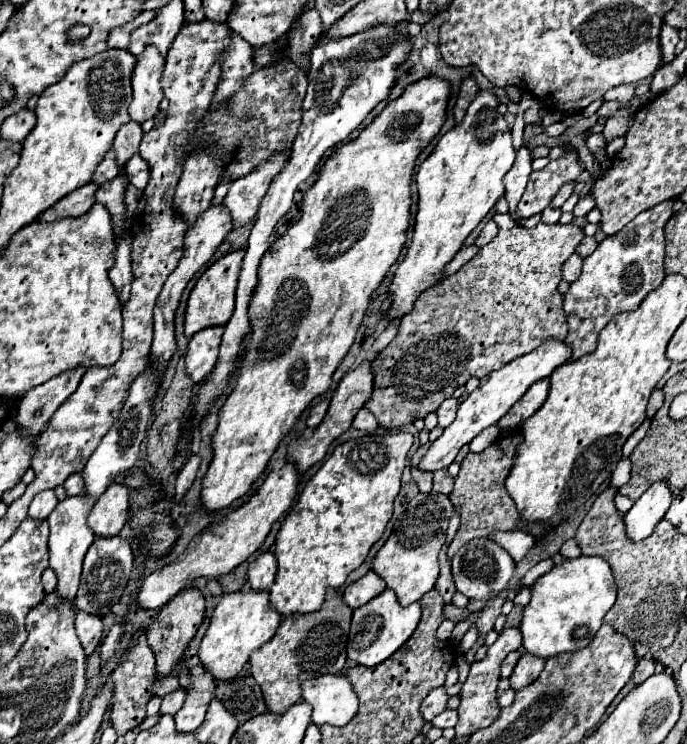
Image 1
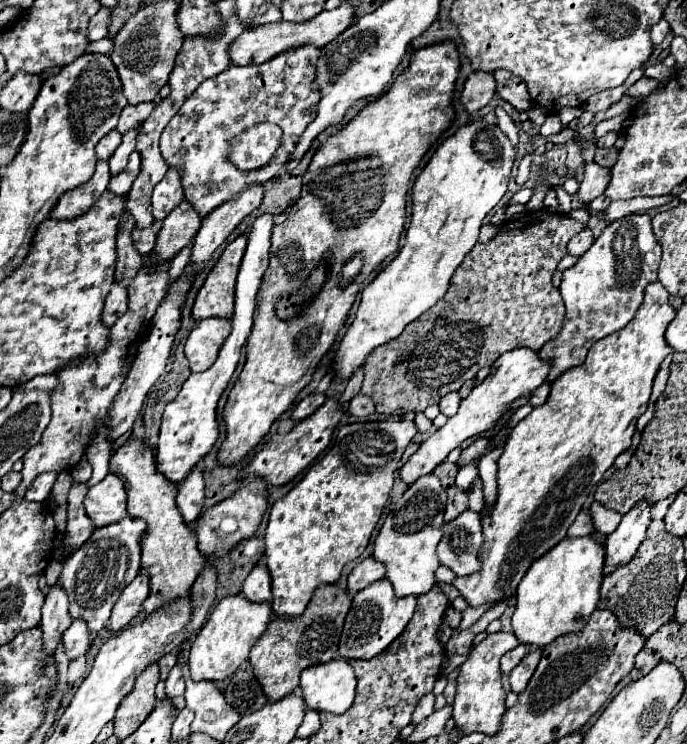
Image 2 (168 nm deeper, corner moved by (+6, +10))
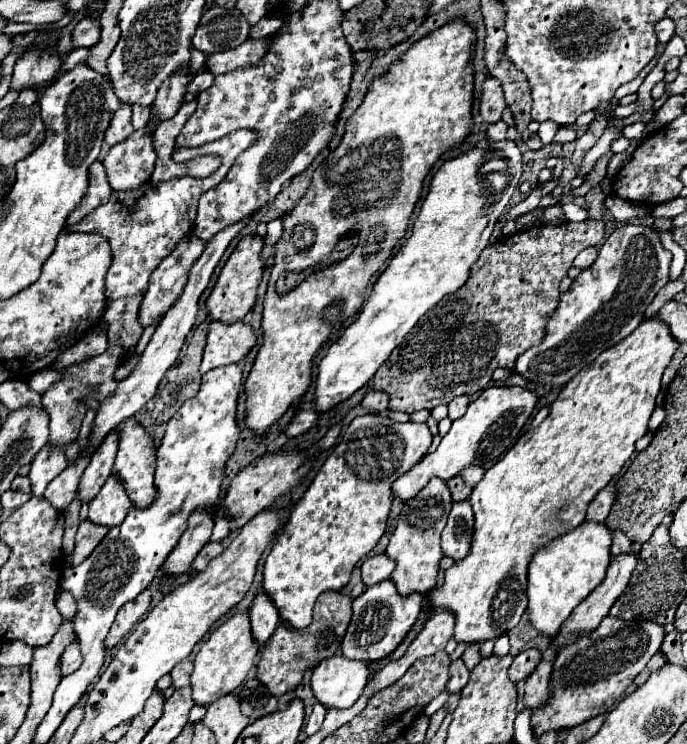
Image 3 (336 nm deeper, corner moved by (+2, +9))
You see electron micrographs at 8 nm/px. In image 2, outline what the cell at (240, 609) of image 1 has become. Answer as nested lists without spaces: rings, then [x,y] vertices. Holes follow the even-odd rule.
[[[225,597],[211,611],[207,623],[197,633],[189,653],[189,673],[193,681],[223,681],[231,677],[249,657],[251,647],[263,635],[271,619],[271,605],[253,605],[245,597]]]

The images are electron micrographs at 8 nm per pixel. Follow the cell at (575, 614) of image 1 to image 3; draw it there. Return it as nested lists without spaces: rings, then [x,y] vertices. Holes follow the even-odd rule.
[[[583,522],[569,534],[553,540],[541,548],[529,564],[527,584],[527,614],[531,626],[547,636],[555,638],[563,622],[571,616],[575,606],[587,598],[587,594],[605,578],[607,564],[611,562],[611,532],[603,524]]]

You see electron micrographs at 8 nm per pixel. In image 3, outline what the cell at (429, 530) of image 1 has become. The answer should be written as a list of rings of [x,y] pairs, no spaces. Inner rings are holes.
[[[431,478],[429,484],[423,490],[419,490],[415,498],[403,504],[397,528],[385,550],[385,554],[397,562],[397,568],[393,570],[391,580],[395,582],[401,596],[409,596],[413,592],[419,592],[425,596],[429,590],[435,588],[435,576],[439,572],[439,562],[443,558],[439,542],[441,542],[441,532],[445,528],[451,506],[453,506],[453,500],[451,500],[449,486],[439,478]]]

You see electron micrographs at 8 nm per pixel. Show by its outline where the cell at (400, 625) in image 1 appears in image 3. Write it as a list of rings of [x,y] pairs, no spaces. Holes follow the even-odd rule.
[[[391,580],[369,586],[359,598],[353,600],[353,618],[343,638],[343,656],[351,660],[381,660],[389,656],[407,636],[423,608],[423,596],[401,596]]]

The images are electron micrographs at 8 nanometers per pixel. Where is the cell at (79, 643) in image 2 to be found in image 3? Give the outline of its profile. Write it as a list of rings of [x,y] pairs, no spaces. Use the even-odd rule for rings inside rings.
[[[79,642],[69,644],[65,654],[63,654],[63,658],[61,658],[61,672],[63,672],[63,676],[75,672],[81,666],[81,660],[83,658],[81,658],[81,646],[79,646]]]

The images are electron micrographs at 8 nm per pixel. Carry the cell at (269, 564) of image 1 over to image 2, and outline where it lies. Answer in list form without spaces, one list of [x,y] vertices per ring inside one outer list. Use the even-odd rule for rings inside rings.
[[[257,563],[243,583],[243,597],[251,603],[271,603],[271,581],[265,563]]]

